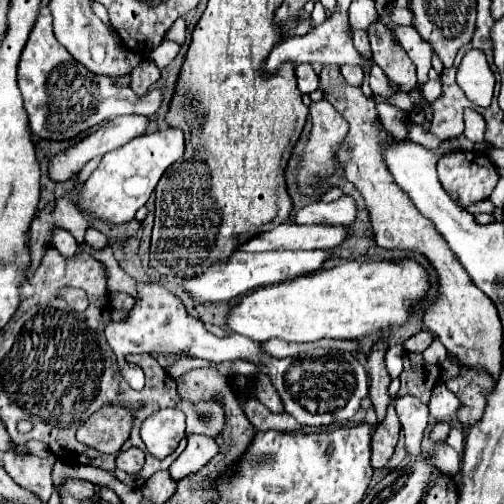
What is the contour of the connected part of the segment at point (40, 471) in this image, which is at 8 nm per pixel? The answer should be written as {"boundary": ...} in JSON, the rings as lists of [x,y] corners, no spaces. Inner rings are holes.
{"boundary":[[[6,450],[2,454],[2,466],[4,470],[24,488],[40,496],[44,502],[48,502],[50,494],[54,492],[52,484],[52,466],[56,460],[44,460],[34,454],[18,454]]]}

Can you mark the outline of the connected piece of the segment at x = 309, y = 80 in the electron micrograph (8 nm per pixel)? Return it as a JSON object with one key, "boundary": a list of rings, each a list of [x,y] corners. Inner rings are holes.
{"boundary":[[[310,64],[296,66],[296,80],[298,80],[298,90],[302,94],[310,94],[318,88],[318,74],[312,70]]]}

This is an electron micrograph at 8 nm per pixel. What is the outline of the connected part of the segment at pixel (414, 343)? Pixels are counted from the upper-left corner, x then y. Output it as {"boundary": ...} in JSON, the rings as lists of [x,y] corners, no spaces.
{"boundary":[[[422,330],[422,332],[418,332],[416,336],[412,336],[412,338],[408,338],[404,342],[404,350],[408,350],[408,352],[424,352],[430,346],[432,340],[434,340],[432,332]]]}

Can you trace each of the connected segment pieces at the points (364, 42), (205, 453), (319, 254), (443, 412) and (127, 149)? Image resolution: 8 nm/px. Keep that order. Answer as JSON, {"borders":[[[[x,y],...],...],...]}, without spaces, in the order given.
{"borders":[[[[352,28],[352,39],[355,48],[364,56],[364,58],[372,58],[371,47],[368,35],[365,31]]],[[[190,436],[186,450],[174,460],[174,464],[168,468],[174,482],[178,482],[184,476],[190,476],[190,472],[196,472],[204,464],[210,462],[210,458],[218,452],[218,446],[214,438],[206,436]]],[[[280,250],[280,252],[234,252],[228,262],[216,262],[206,272],[202,272],[196,278],[184,280],[184,290],[188,290],[192,296],[200,298],[202,302],[220,302],[230,300],[236,296],[244,296],[256,288],[280,284],[294,280],[298,276],[306,276],[312,272],[318,272],[330,254],[326,250]]],[[[438,382],[432,390],[432,398],[430,398],[430,416],[438,422],[444,422],[444,420],[450,420],[458,408],[460,408],[460,400],[454,392],[448,390],[448,386],[444,382]]],[[[180,128],[156,130],[138,136],[130,144],[124,144],[102,156],[100,166],[86,180],[80,192],[80,204],[90,210],[98,220],[110,224],[130,222],[138,208],[142,208],[154,192],[162,174],[184,156],[184,132]]]]}

